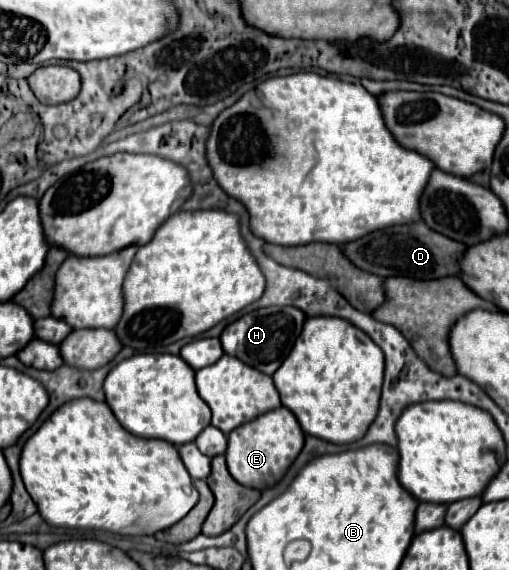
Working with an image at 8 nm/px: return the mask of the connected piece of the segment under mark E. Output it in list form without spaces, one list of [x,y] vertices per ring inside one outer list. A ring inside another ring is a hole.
[[[287,407],[267,411],[229,433],[229,445],[225,451],[229,473],[237,483],[245,487],[267,489],[275,485],[285,475],[289,465],[297,459],[299,451],[303,449],[303,437],[305,433]]]

